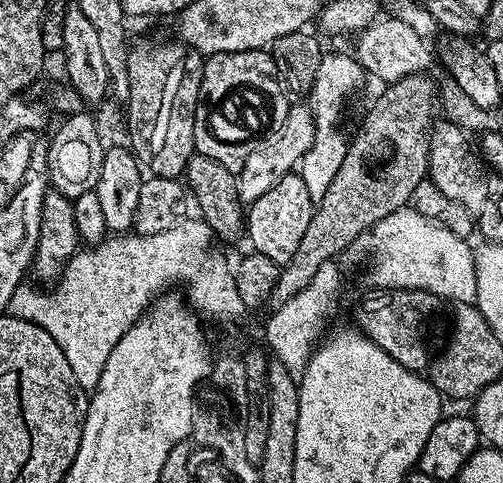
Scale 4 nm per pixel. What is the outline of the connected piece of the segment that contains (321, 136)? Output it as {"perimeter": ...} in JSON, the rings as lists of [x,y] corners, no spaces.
{"perimeter":[[[330,51],[323,54],[312,92],[308,96],[315,113],[314,146],[309,149],[298,166],[298,174],[306,184],[309,196],[315,205],[324,198],[348,151],[347,138],[344,139],[336,130],[337,113],[343,101],[350,98],[364,81],[366,81],[365,71],[353,54],[330,53]]]}

